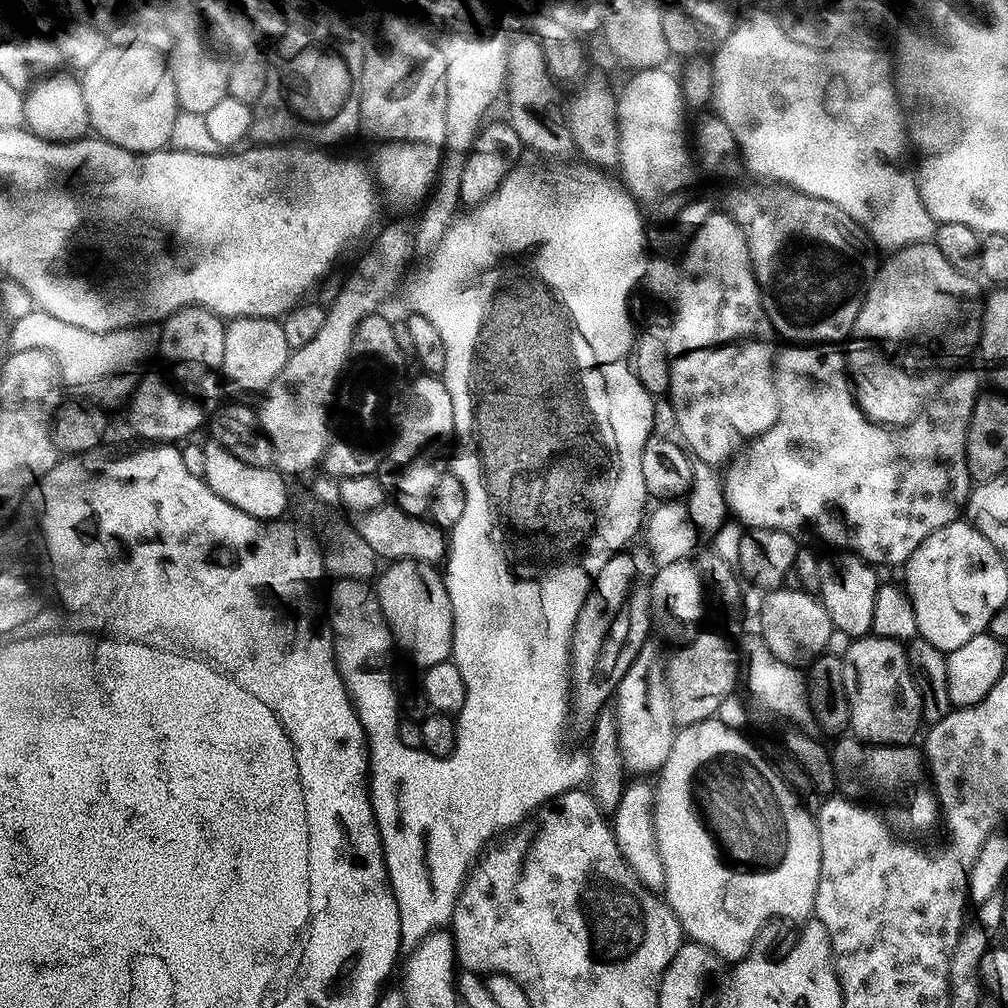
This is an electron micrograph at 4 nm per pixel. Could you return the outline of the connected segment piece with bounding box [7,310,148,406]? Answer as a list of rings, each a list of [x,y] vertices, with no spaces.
[[[33,310],[24,318],[11,321],[9,328],[12,329],[8,332],[9,345],[7,347],[11,351],[46,350],[46,354],[50,354],[50,358],[54,358],[54,362],[58,366],[61,385],[67,391],[69,388],[76,395],[73,397],[83,398],[85,401],[95,402],[100,406],[116,404],[119,400],[127,401],[129,399],[134,388],[134,376],[132,380],[131,372],[148,356],[148,336],[144,333],[147,331],[141,330],[139,327],[119,328],[113,332],[91,332],[82,330],[78,326],[70,326],[70,322],[62,322],[43,310]]]

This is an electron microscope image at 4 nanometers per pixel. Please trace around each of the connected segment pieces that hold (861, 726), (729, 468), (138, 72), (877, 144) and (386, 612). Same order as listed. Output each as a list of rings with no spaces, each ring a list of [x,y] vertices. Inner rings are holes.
[[[871,634],[853,639],[850,650],[846,650],[846,654],[842,657],[844,662],[844,677],[846,678],[846,698],[850,702],[850,728],[859,739],[870,744],[887,744],[889,746],[904,746],[909,743],[908,740],[916,732],[916,727],[921,727],[922,713],[920,710],[920,692],[916,689],[916,681],[912,679],[912,671],[908,665],[908,654],[905,645],[898,640],[890,638],[882,638],[881,636],[873,636]]]
[[[789,343],[784,349],[777,351],[774,356],[774,386],[778,394],[778,418],[772,426],[761,436],[756,436],[748,441],[731,460],[728,461],[722,472],[722,481],[725,494],[727,511],[740,524],[748,528],[773,528],[789,532],[791,536],[803,538],[803,536],[813,536],[816,540],[821,540],[824,544],[829,544],[832,550],[847,550],[861,556],[873,566],[880,564],[897,564],[903,566],[908,563],[910,554],[918,550],[918,546],[934,530],[946,526],[950,522],[961,519],[964,503],[968,500],[968,487],[974,484],[973,478],[968,473],[968,463],[966,462],[966,438],[968,437],[968,427],[972,411],[976,401],[982,395],[980,389],[980,376],[972,368],[961,367],[953,371],[939,392],[921,408],[919,414],[908,424],[898,424],[889,426],[887,424],[875,424],[870,417],[864,415],[860,405],[856,402],[854,385],[850,379],[846,356],[843,351],[839,352],[836,344],[794,344]]]
[[[107,45],[102,54],[98,56],[97,61],[95,61],[93,65],[83,69],[80,81],[83,90],[83,98],[86,103],[89,129],[99,139],[108,141],[112,145],[118,146],[120,149],[128,149],[131,152],[156,152],[165,149],[169,145],[168,140],[174,128],[174,118],[177,116],[179,108],[177,106],[177,94],[174,93],[174,82],[173,79],[170,78],[167,59],[163,56],[163,53],[139,45],[128,45],[128,47]]]
[[[767,10],[752,12],[741,19],[732,32],[715,49],[710,63],[712,68],[712,100],[715,115],[726,122],[736,139],[737,149],[744,151],[744,164],[753,172],[753,177],[767,178],[772,182],[779,182],[795,192],[801,192],[814,198],[822,198],[838,210],[842,210],[855,224],[860,225],[863,235],[872,240],[884,251],[891,254],[897,248],[904,248],[908,244],[923,244],[933,239],[937,221],[926,210],[916,185],[916,173],[910,167],[910,136],[906,131],[906,116],[902,111],[900,97],[894,87],[894,64],[891,59],[883,56],[883,51],[875,48],[854,48],[851,46],[837,46],[834,48],[811,48],[802,42],[794,42],[780,28],[780,23]]]
[[[394,560],[385,568],[388,569],[374,584],[374,591],[387,631],[388,628],[392,631],[397,646],[409,656],[407,659],[413,665],[417,664],[417,669],[438,666],[438,662],[451,657],[454,638],[454,614],[441,569],[420,560]]]

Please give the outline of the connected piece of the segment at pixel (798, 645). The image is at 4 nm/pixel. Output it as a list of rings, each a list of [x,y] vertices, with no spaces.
[[[781,586],[764,594],[758,615],[761,632],[759,635],[779,661],[802,666],[825,651],[833,626],[824,605],[813,593],[801,588],[788,587]]]

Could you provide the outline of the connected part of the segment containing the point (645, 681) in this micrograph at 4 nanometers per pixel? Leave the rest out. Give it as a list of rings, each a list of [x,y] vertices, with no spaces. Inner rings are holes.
[[[655,639],[645,640],[644,645],[638,650],[630,670],[620,679],[620,685],[614,693],[614,707],[616,710],[616,721],[618,722],[618,746],[622,750],[625,769],[632,774],[655,773],[670,758],[670,746],[674,742],[678,725],[676,713],[672,710],[672,695],[668,689],[668,673],[666,671],[666,660],[660,656],[660,648],[654,642]]]

